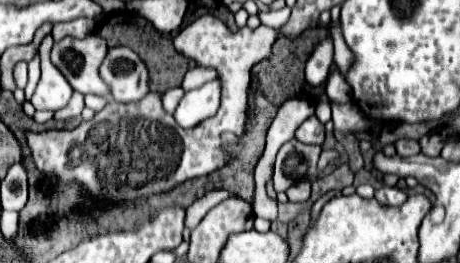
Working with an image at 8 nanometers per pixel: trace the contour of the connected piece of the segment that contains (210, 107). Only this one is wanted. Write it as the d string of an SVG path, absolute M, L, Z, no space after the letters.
M219 79L207 81L199 89L191 89L183 95L181 103L177 105L173 117L181 127L195 127L203 119L211 117L219 109L219 97L221 97L221 83Z

